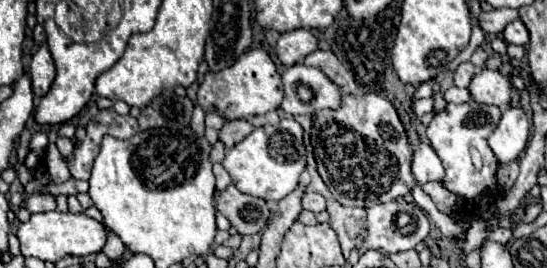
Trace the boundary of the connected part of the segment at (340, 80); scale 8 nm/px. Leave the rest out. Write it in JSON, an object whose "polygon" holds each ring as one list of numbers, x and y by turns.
{"polygon":[[315,50,303,60,303,64,313,66,313,68,321,68,321,72,341,90,341,94,357,94,359,92,353,72,347,70,333,52]]}

